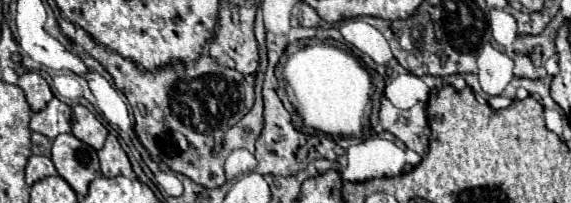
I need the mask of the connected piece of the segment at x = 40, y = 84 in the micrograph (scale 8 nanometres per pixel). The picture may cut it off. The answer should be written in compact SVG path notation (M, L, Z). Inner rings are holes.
M37 71L23 73L19 77L19 87L25 91L31 111L41 111L53 99L53 93L51 93L47 81Z

